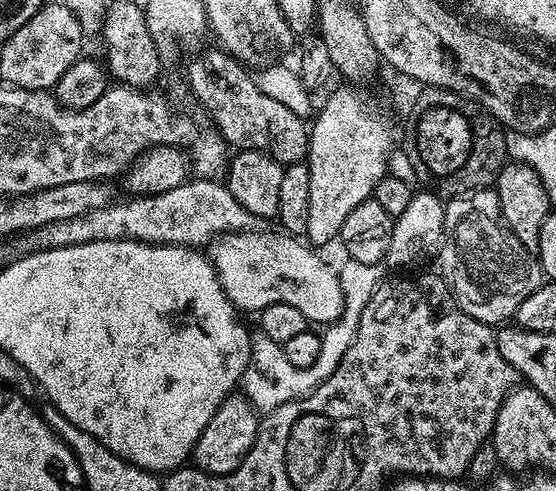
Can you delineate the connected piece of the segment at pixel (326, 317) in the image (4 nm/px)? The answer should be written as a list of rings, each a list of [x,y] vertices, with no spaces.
[[[232,231],[210,244],[211,264],[229,301],[243,313],[258,313],[278,303],[293,305],[305,313],[311,325],[330,325],[343,318],[343,294],[338,270],[330,267],[319,256],[322,254],[308,246],[302,238],[286,233],[263,234],[259,231]]]

